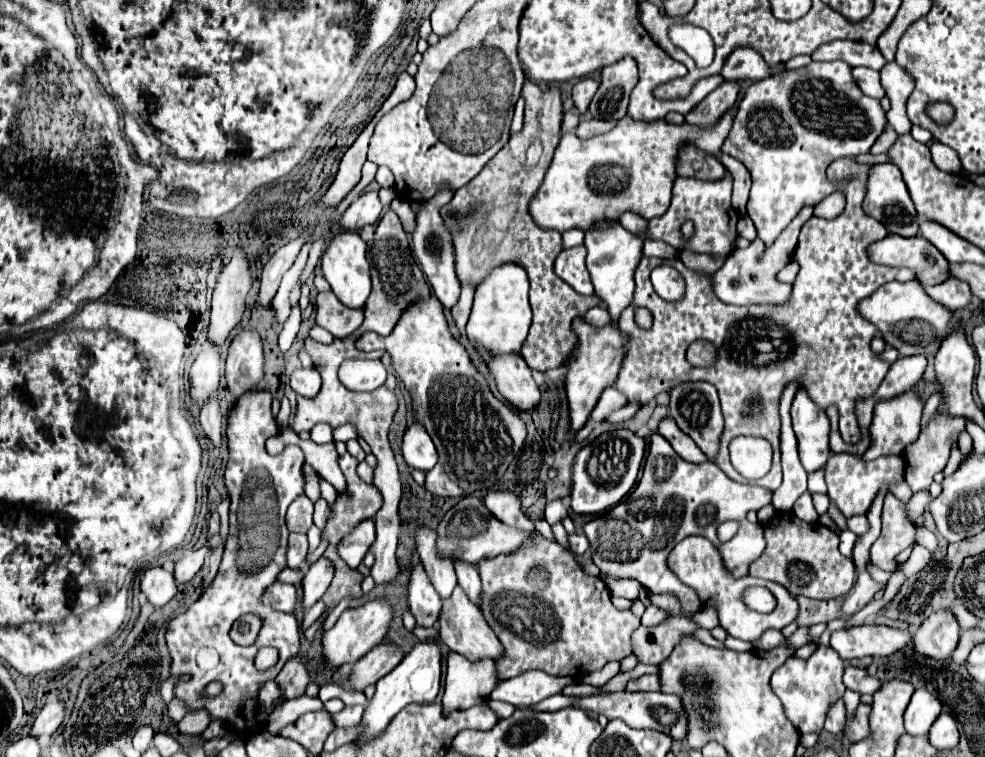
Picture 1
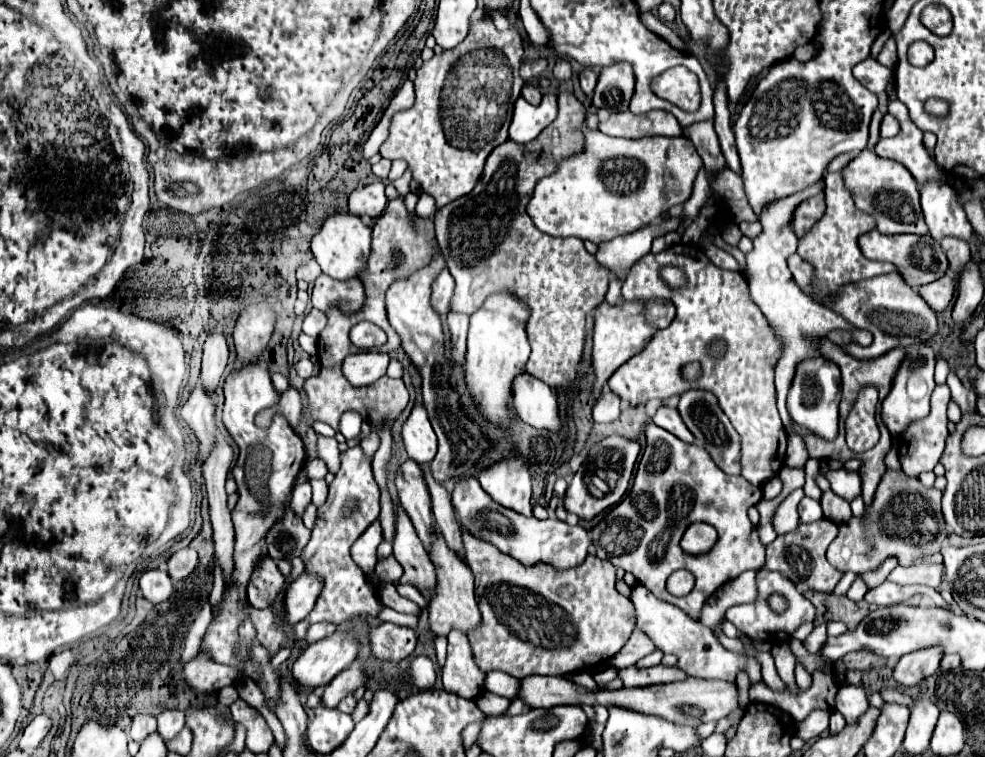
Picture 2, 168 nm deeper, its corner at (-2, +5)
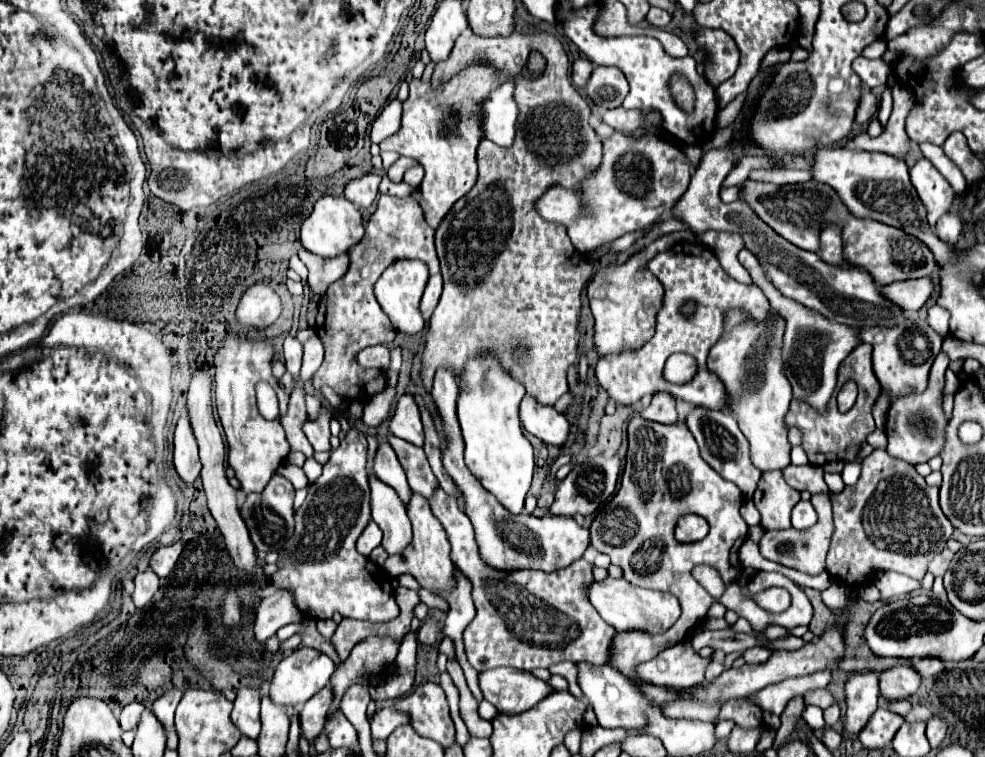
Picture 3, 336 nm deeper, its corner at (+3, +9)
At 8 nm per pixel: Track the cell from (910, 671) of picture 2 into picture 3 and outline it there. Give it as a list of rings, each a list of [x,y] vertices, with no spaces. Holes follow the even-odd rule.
[[[900,665],[880,675],[880,693],[888,701],[908,699],[920,687],[920,675],[910,665]]]

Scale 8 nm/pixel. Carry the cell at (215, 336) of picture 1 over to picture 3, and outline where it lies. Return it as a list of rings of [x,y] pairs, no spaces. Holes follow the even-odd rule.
[[[198,367],[192,375],[190,381],[190,391],[188,391],[188,415],[190,415],[190,425],[194,431],[194,437],[198,441],[198,451],[200,451],[200,461],[202,461],[202,483],[204,483],[204,491],[208,497],[208,509],[214,515],[224,541],[226,541],[226,549],[230,553],[230,557],[234,559],[236,567],[252,573],[256,567],[256,549],[250,541],[248,529],[238,513],[238,491],[228,483],[226,479],[226,469],[224,469],[224,457],[226,457],[226,449],[224,449],[224,441],[220,435],[220,429],[214,421],[212,415],[212,379],[208,375],[206,367]]]

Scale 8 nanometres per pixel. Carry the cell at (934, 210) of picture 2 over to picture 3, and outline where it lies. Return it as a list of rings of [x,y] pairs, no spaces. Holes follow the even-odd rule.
[[[920,159],[910,169],[910,177],[912,177],[912,185],[918,191],[918,197],[928,209],[928,223],[934,225],[938,217],[950,211],[950,205],[956,195],[948,185],[948,181],[940,175],[940,171],[928,159]]]

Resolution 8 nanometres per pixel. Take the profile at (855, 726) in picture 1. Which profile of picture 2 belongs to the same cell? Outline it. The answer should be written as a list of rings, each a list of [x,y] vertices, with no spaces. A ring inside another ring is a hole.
[[[841,687],[837,691],[835,709],[845,717],[847,723],[855,723],[867,711],[867,693],[865,687]]]

